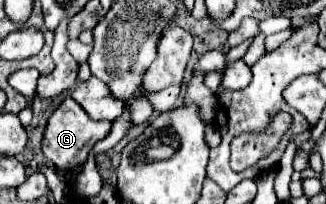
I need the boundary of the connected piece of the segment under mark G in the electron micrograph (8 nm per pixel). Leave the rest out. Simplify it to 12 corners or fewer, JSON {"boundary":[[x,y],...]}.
{"boundary":[[67,96],[47,120],[41,150],[75,170],[111,122],[97,122]]}

